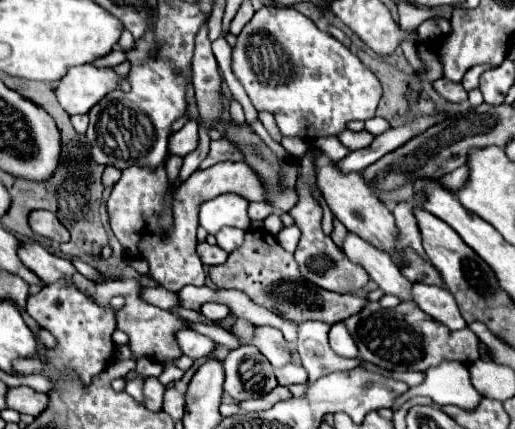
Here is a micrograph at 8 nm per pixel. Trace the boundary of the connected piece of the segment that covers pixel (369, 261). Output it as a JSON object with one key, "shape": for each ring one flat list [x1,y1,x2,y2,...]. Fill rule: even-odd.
{"shape":[[352,232,346,234,342,250,350,258,350,262,360,264,386,294,400,296,404,302,412,300,412,294,410,294,412,284,402,276,402,272,398,272,398,266,388,256,388,252,374,248,370,242,362,240]]}

